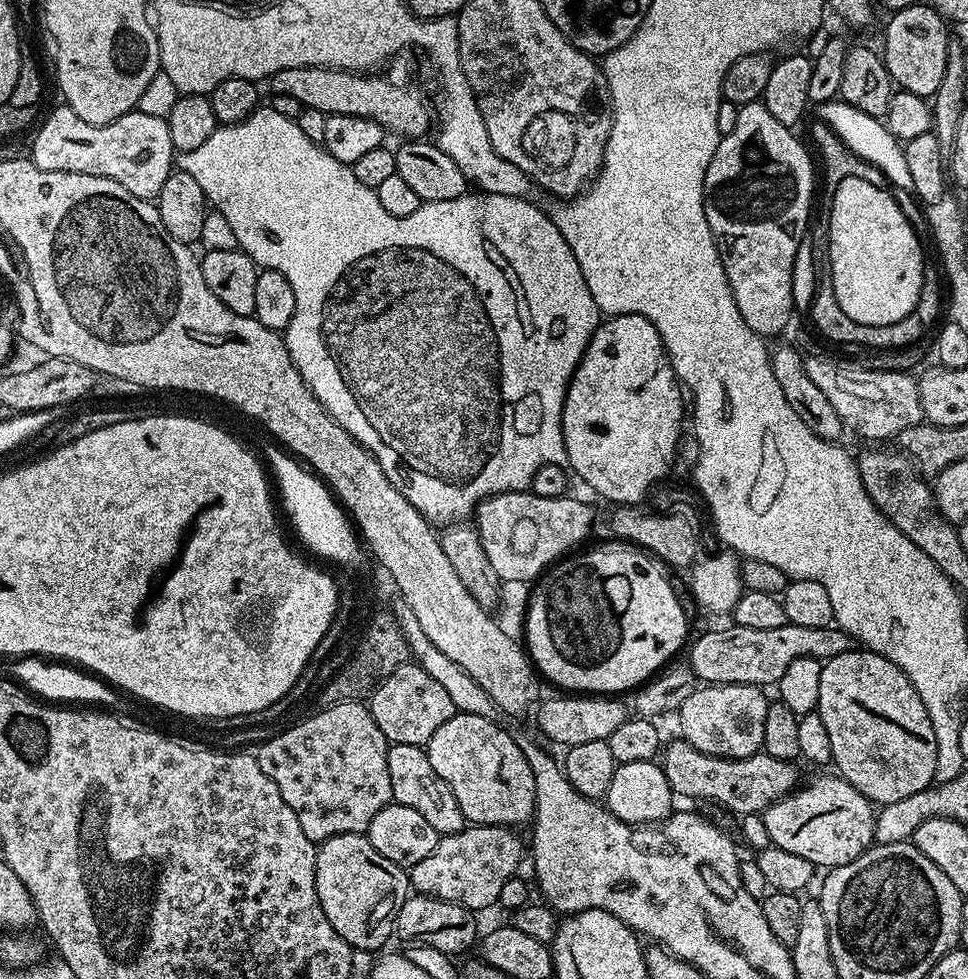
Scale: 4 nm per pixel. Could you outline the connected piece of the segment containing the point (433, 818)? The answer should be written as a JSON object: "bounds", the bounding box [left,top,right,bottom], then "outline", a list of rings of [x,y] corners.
{"bounds":[386,745,466,836],"outline":[[[391,745],[386,758],[386,770],[390,770],[393,801],[402,806],[410,806],[410,810],[418,810],[418,814],[422,814],[422,818],[426,818],[426,822],[430,822],[430,826],[434,826],[434,830],[441,836],[449,836],[466,827],[458,798],[454,798],[450,786],[446,786],[442,778],[438,778],[438,770],[430,766],[428,753],[421,745]]]}

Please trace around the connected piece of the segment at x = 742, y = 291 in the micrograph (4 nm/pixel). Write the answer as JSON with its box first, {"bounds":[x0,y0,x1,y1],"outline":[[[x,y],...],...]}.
{"bounds":[704,102,818,338],"outline":[[[763,102],[742,104],[739,110],[734,130],[720,137],[714,158],[710,158],[704,179],[704,209],[734,294],[734,302],[738,302],[738,312],[746,318],[746,326],[750,326],[750,330],[771,338],[792,320],[792,271],[796,268],[796,255],[808,228],[812,191],[816,188],[816,180],[818,184],[818,172],[812,169],[814,156],[809,145],[805,141],[804,145],[789,125],[778,122]]]}

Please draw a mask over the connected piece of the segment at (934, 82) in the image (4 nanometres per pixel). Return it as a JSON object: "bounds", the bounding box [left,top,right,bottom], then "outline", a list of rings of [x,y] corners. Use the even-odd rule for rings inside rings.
{"bounds":[882,2,950,98],"outline":[[[914,2],[908,8],[897,8],[889,16],[892,17],[884,28],[882,55],[893,85],[910,94],[931,98],[942,82],[942,74],[946,74],[950,33],[945,17],[935,7],[928,5],[927,8],[920,2]]]}

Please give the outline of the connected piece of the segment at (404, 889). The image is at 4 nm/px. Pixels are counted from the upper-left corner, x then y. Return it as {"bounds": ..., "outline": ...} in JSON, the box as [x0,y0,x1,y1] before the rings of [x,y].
{"bounds":[316,834,410,954],"outline":[[[338,834],[317,847],[316,889],[330,926],[340,937],[353,950],[376,954],[388,939],[393,939],[399,911],[410,895],[410,876],[390,858],[382,858],[367,835]]]}

